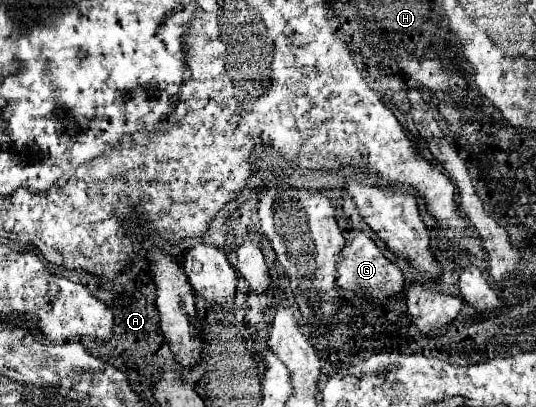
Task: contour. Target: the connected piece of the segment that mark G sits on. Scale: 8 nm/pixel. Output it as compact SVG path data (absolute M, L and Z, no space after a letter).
M350 229L350 231L352 231L352 239L344 245L342 261L338 261L336 265L338 267L336 283L342 289L356 291L358 295L372 297L374 301L398 295L404 287L404 273L382 255L382 251L376 247L376 243L370 237L364 235L364 231L358 231L358 229Z

